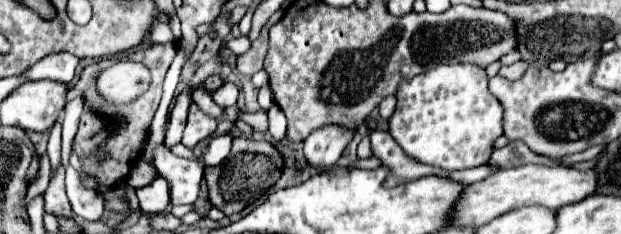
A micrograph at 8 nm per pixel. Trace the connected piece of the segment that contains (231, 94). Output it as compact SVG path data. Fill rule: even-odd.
M223 84L219 90L213 92L213 100L221 106L221 108L229 108L237 104L237 96L239 96L239 88L235 84Z

